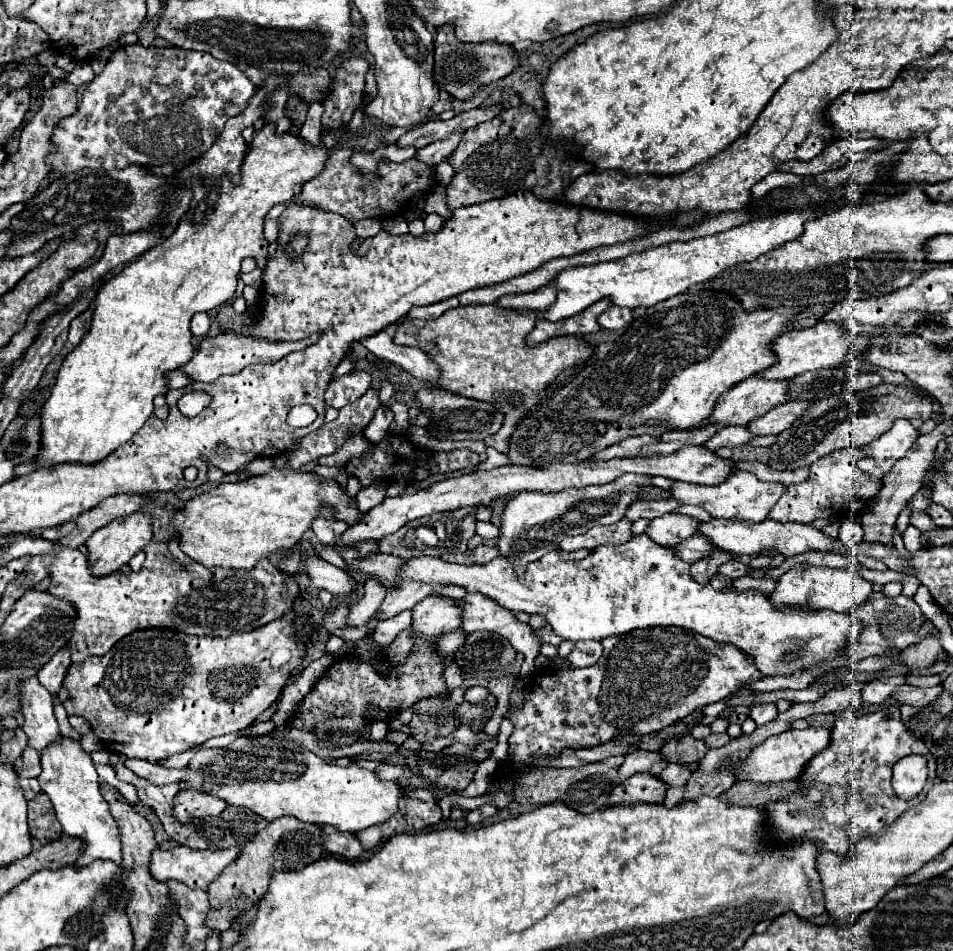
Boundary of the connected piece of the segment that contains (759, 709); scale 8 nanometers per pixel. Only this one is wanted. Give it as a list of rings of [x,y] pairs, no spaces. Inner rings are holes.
[[[769,703],[769,705],[753,705],[749,717],[751,717],[757,725],[765,725],[765,723],[773,721],[773,717],[777,717],[777,707],[775,707],[773,703]]]

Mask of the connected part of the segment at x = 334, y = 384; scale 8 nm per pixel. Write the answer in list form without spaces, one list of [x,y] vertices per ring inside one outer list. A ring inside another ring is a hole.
[[[365,371],[343,375],[329,383],[329,387],[325,391],[325,403],[327,403],[327,407],[341,409],[341,407],[357,401],[369,389],[369,385],[371,385],[371,375]]]

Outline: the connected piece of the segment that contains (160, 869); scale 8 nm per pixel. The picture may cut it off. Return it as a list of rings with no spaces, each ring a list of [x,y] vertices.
[[[173,847],[169,851],[163,849],[155,849],[151,853],[151,863],[149,863],[149,873],[155,881],[167,883],[169,879],[185,883],[191,889],[207,889],[209,883],[219,877],[219,873],[237,859],[237,853],[241,849],[239,847],[231,847],[231,849],[219,849],[219,851],[211,851],[211,849],[191,849],[191,847]]]

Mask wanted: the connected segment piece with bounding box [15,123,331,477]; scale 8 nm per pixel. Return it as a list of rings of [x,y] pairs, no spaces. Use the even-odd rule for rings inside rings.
[[[267,123],[263,129],[259,129],[249,145],[249,153],[243,161],[243,167],[241,167],[241,183],[239,185],[233,185],[227,177],[221,177],[221,189],[219,189],[219,199],[215,201],[213,205],[213,213],[209,213],[201,223],[191,223],[187,217],[181,219],[181,223],[177,225],[175,233],[171,237],[167,237],[163,243],[155,245],[153,249],[145,251],[139,261],[127,265],[119,275],[111,277],[109,281],[103,283],[103,287],[99,289],[97,293],[97,299],[95,299],[95,309],[93,309],[93,323],[91,323],[91,331],[83,337],[81,345],[77,345],[63,361],[61,369],[59,369],[59,375],[57,375],[57,381],[55,381],[55,387],[51,389],[51,397],[45,401],[43,405],[43,415],[41,415],[41,453],[39,453],[39,459],[37,459],[37,465],[35,463],[27,463],[27,465],[19,465],[15,469],[15,477],[19,475],[27,475],[31,471],[35,471],[37,467],[49,467],[49,465],[57,465],[57,463],[71,463],[71,461],[79,461],[79,463],[97,463],[101,461],[103,457],[107,457],[109,453],[113,453],[119,445],[127,443],[135,433],[137,429],[143,427],[143,423],[149,419],[151,415],[151,403],[157,395],[167,395],[169,391],[169,383],[167,383],[167,373],[169,371],[175,371],[179,369],[181,365],[185,365],[187,361],[193,359],[193,353],[195,353],[195,345],[193,345],[193,333],[189,331],[189,321],[195,313],[199,311],[211,311],[223,303],[227,303],[229,299],[233,299],[235,295],[235,287],[237,287],[237,275],[241,271],[241,261],[245,257],[251,257],[251,259],[257,259],[257,261],[267,261],[267,239],[263,237],[263,219],[265,215],[269,213],[269,209],[281,201],[291,201],[303,187],[305,181],[311,181],[315,175],[321,173],[321,169],[325,169],[325,163],[329,159],[329,149],[325,147],[323,139],[319,145],[309,145],[307,141],[303,141],[299,135],[293,135],[293,133],[281,133],[281,135],[275,135],[275,125],[273,123]]]

